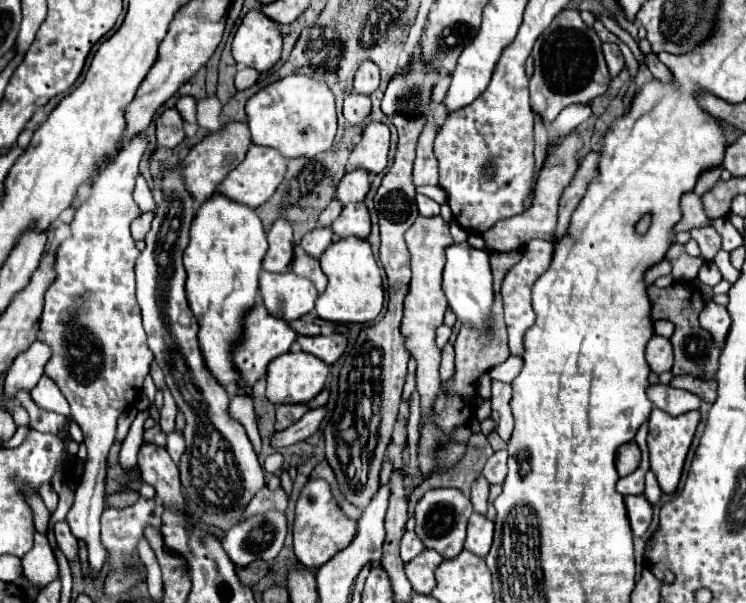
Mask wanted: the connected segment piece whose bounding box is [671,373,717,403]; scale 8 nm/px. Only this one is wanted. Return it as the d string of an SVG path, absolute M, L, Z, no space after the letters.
M689 373L689 375L675 375L671 379L671 385L693 391L707 403L713 403L717 399L717 381L715 379L703 379L703 377L695 377Z

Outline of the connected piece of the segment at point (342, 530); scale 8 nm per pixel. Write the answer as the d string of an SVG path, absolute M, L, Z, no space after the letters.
M321 479L307 481L295 507L295 527L293 527L293 539L295 539L295 555L305 567L321 567L327 563L335 553L345 549L353 535L355 535L357 523L347 519L335 499L331 497L329 485Z

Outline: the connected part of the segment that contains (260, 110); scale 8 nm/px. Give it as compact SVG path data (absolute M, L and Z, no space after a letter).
M289 75L263 87L247 101L245 113L253 145L273 147L287 159L313 159L315 155L331 149L337 131L333 93L329 91L329 87L325 87L325 83L309 79L305 75Z

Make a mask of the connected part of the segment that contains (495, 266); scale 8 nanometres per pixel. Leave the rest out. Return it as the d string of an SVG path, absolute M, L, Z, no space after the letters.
M513 251L513 255L491 253L491 271L493 271L493 281L495 281L497 291L501 285L501 275L505 275L505 271L509 271L509 267L513 267L513 263L517 263L517 259L521 259L521 251Z

